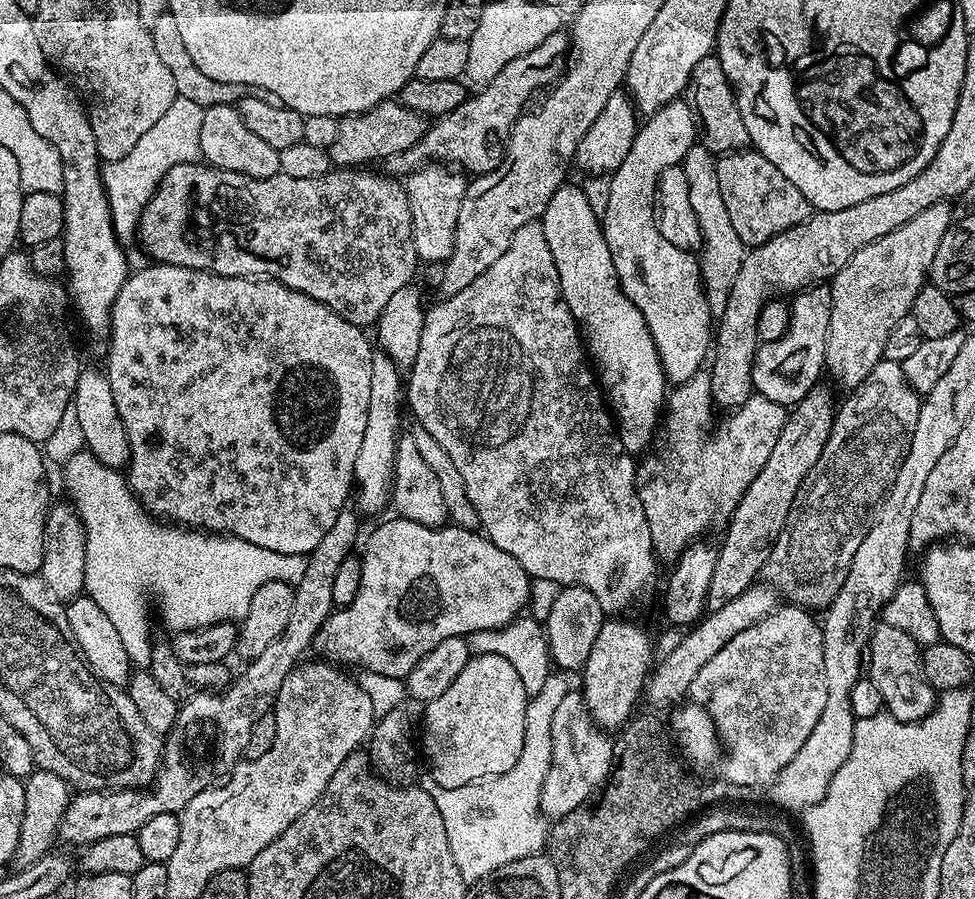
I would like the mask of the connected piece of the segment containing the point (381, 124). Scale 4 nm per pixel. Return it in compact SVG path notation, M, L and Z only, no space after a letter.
M393 98L375 104L370 110L340 120L338 135L334 146L330 146L328 157L333 165L340 168L359 169L361 166L372 166L375 160L387 162L391 156L402 154L415 146L426 131L425 117L401 104Z

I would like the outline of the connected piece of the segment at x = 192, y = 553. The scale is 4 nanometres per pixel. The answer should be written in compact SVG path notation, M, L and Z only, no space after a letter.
M79 451L64 464L64 488L84 523L84 592L114 622L137 669L147 669L152 663L148 595L160 599L165 626L173 633L185 632L227 620L243 621L258 586L279 580L295 586L305 573L307 556L262 550L236 536L193 530L153 516L140 505L117 469L98 462L90 451Z

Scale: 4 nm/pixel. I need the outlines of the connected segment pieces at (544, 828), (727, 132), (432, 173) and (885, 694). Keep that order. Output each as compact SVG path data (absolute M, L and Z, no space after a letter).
M553 671L539 691L529 695L522 754L518 754L518 762L514 762L506 774L453 788L443 788L433 783L427 785L430 798L434 798L434 806L438 806L438 814L442 814L450 854L454 854L454 862L458 862L458 870L466 882L489 876L494 870L506 866L506 862L545 851L550 828L540 811L540 795L546 770L550 770L552 761L550 725L556 707L570 690L564 676L567 675L563 671Z
M713 54L702 58L698 66L694 66L694 74L690 74L690 82L686 89L686 99L698 121L698 140L719 158L725 152L739 152L749 147L746 122L742 122L742 110L738 110L736 93L726 78L726 70L722 70L720 57Z
M428 162L413 171L406 180L406 191L410 202L412 237L417 261L443 264L454 250L454 234L458 226L458 210L462 210L462 198L469 181L463 171L443 162Z
M883 622L877 623L869 638L866 653L866 676L878 686L887 715L902 722L918 722L926 718L938 703L937 689L924 677L922 652L902 630Z

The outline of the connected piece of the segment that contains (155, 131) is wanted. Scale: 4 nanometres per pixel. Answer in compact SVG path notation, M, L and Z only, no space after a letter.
M176 96L174 102L170 102L166 114L162 114L162 118L158 118L158 122L154 122L154 126L150 126L150 130L146 130L146 134L142 134L142 138L138 138L137 144L130 150L130 154L126 154L126 158L109 160L103 165L104 189L110 206L112 225L121 244L128 246L131 245L131 240L137 239L142 214L146 210L154 190L162 182L162 178L166 178L166 174L170 170L174 170L174 166L195 164L201 159L200 139L202 138L204 110L202 106L198 106L198 102L190 102L190 98Z

